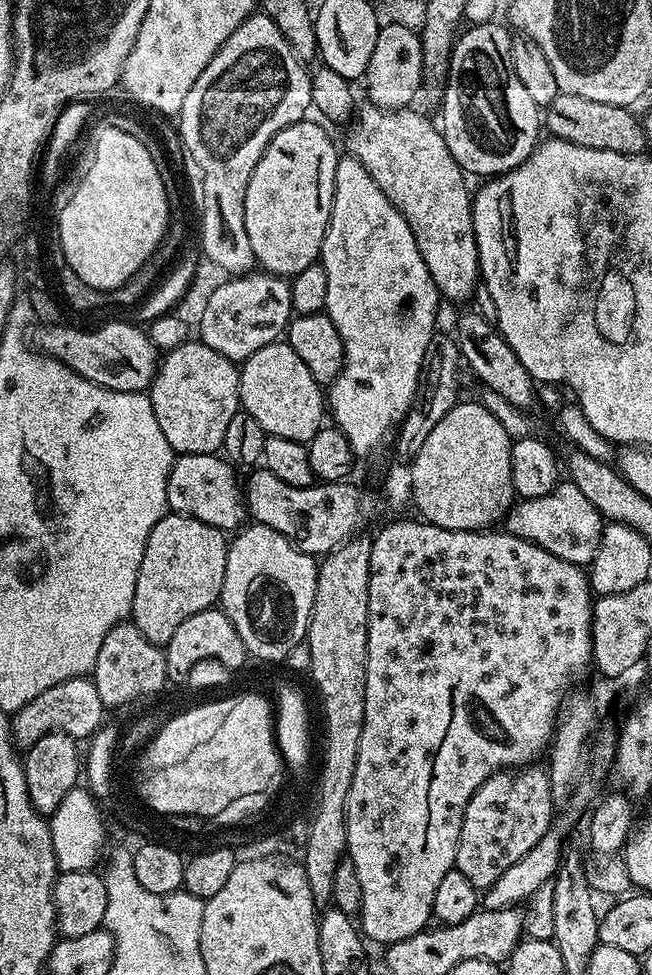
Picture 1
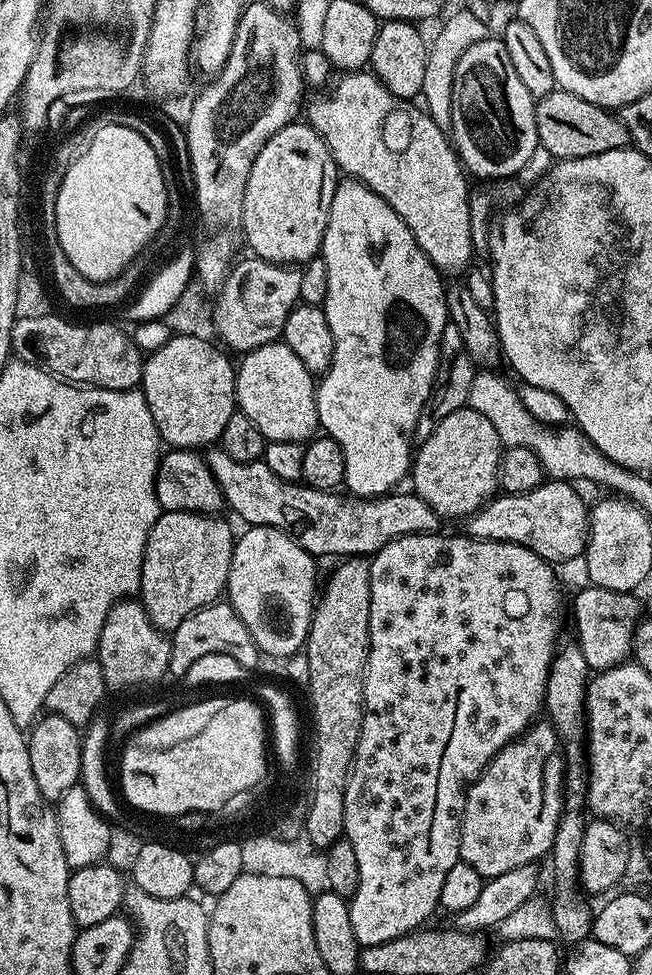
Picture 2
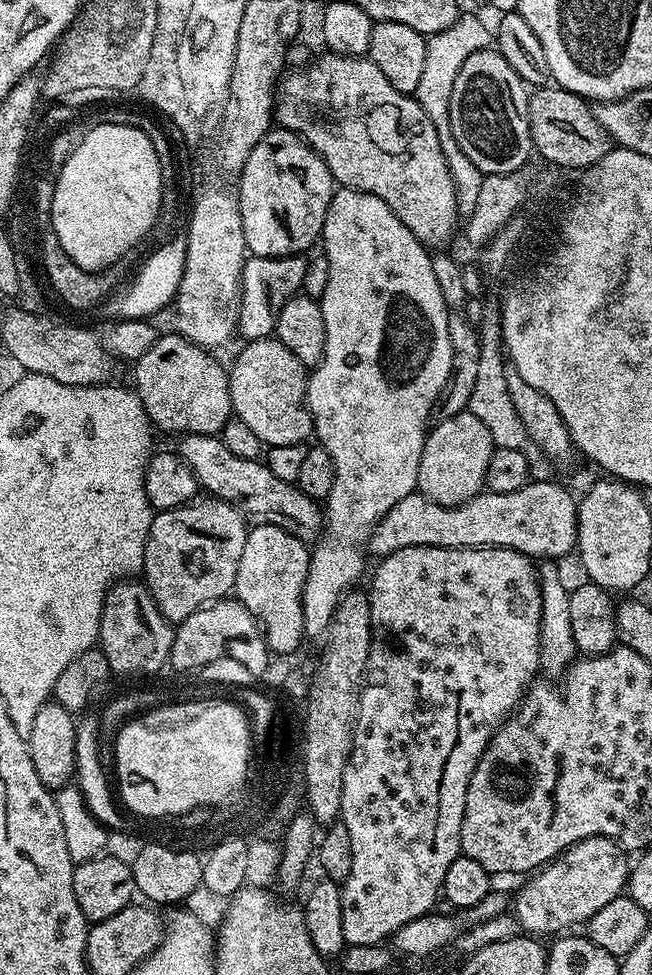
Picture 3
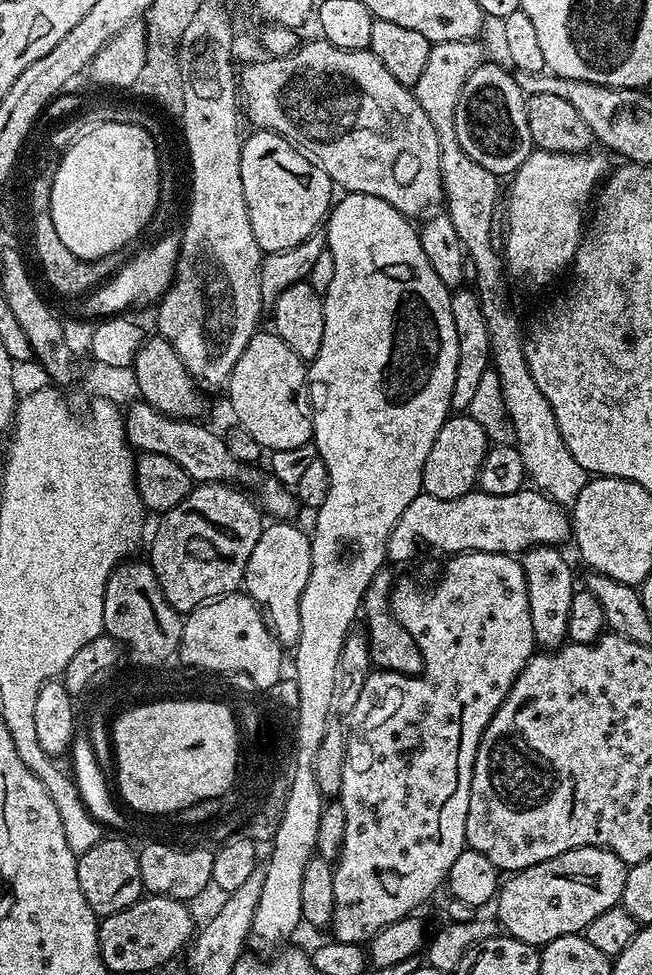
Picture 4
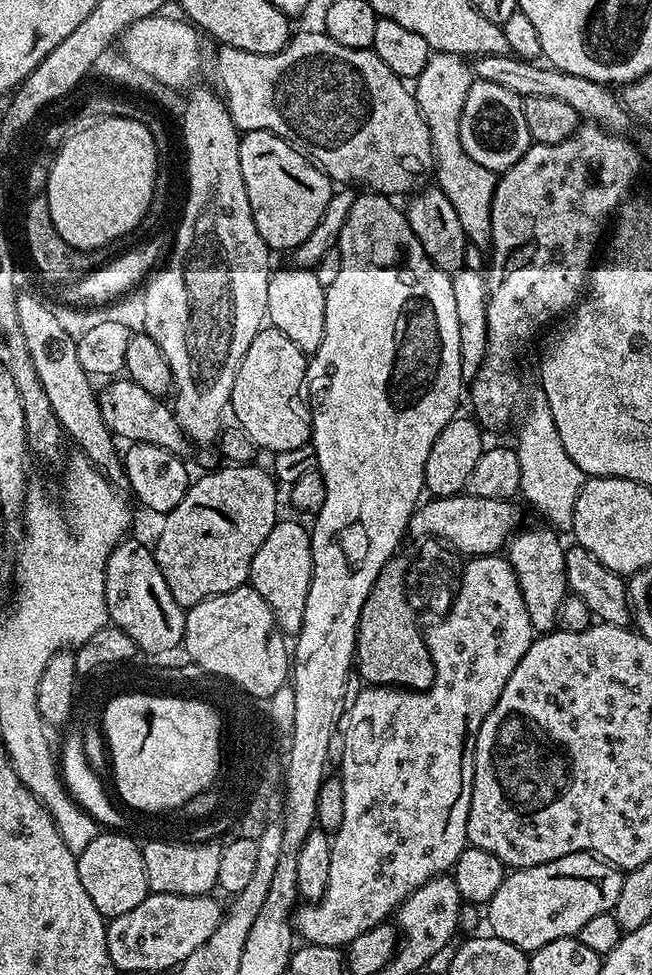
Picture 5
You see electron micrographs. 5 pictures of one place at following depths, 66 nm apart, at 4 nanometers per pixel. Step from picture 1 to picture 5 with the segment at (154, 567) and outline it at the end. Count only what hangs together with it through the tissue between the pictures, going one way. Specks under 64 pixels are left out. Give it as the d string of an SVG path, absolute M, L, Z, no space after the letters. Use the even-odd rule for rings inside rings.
M259 463L250 464L234 464L231 466L223 466L217 472L208 472L205 476L200 476L189 483L186 494L182 498L182 502L178 502L178 506L174 506L174 510L170 510L163 517L164 525L160 528L160 537L154 543L154 555L158 562L158 570L162 570L162 578L166 578L166 586L170 586L170 594L174 594L174 602L178 602L185 610L194 607L198 602L202 602L211 596L218 594L226 594L235 588L243 588L249 583L248 575L250 574L250 566L254 562L254 554L258 554L258 546L262 546L262 542L266 542L270 530L274 530L278 519L276 513L276 488L278 489L278 481L267 467L259 468Z

